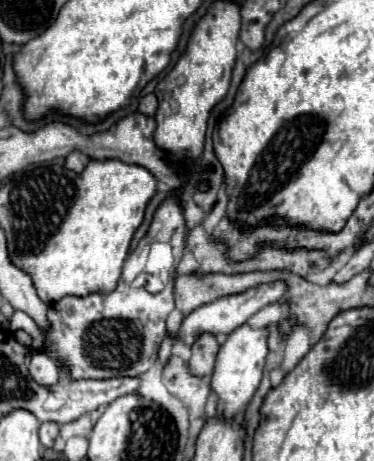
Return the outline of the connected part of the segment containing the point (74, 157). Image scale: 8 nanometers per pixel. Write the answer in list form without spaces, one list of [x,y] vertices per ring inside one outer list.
[[[72,152],[66,156],[66,168],[72,172],[82,172],[88,162],[90,162],[90,158],[82,152]]]

